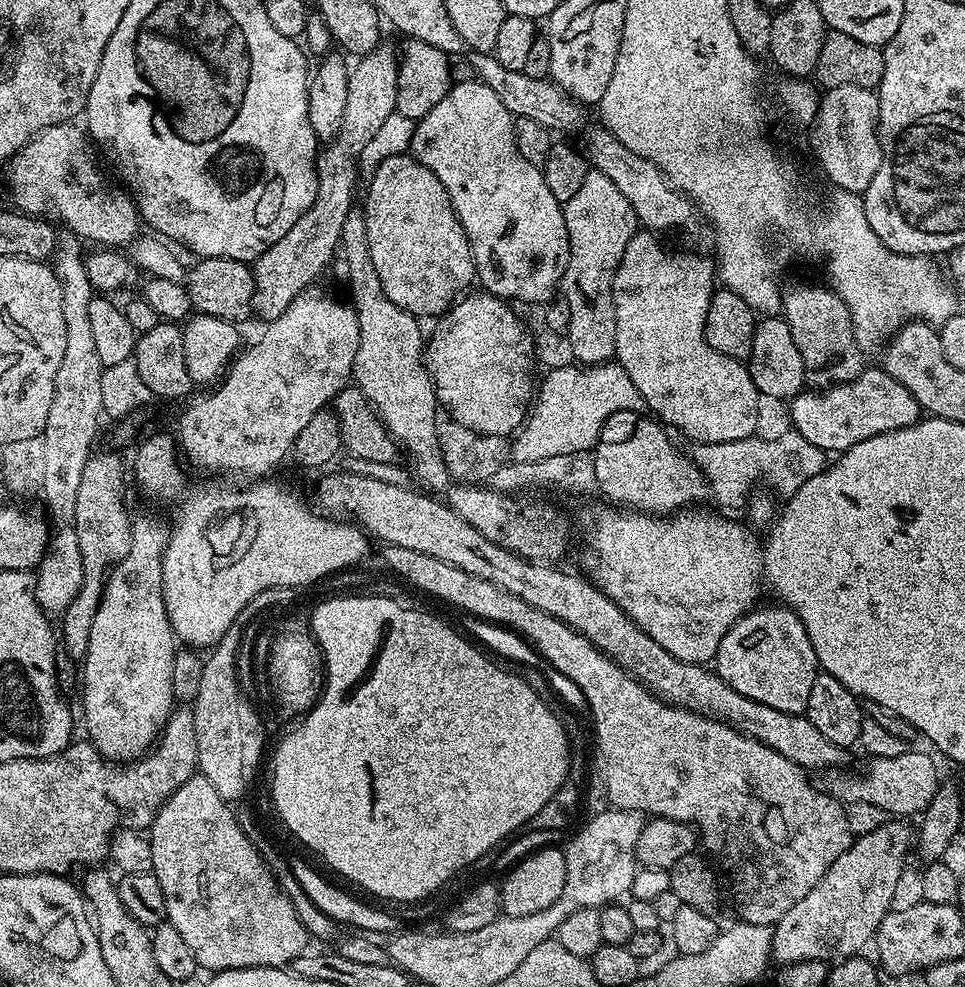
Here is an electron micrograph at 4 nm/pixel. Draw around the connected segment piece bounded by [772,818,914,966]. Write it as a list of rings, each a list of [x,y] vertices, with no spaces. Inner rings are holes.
[[[900,818],[885,819],[885,824],[877,826],[873,832],[865,836],[857,835],[851,846],[822,874],[822,882],[801,898],[795,906],[790,906],[786,914],[772,928],[772,960],[777,965],[797,964],[807,960],[823,960],[832,962],[846,960],[850,956],[863,953],[864,947],[873,943],[882,918],[894,907],[892,899],[900,888],[900,879],[904,876],[904,863],[908,860],[908,847],[913,847],[914,832],[907,828],[905,821]]]

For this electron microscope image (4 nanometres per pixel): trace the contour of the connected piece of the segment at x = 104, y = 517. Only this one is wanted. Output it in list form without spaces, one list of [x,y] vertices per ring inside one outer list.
[[[96,450],[88,457],[86,470],[82,470],[82,482],[78,486],[78,502],[74,502],[74,518],[78,550],[82,550],[84,581],[78,594],[62,614],[62,648],[72,656],[84,658],[90,652],[90,630],[98,620],[100,599],[104,597],[104,586],[110,566],[126,558],[132,545],[134,520],[133,517],[128,517],[128,508],[124,505],[124,460],[118,453]]]

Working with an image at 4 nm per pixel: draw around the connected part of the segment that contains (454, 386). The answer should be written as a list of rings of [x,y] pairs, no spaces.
[[[476,290],[461,296],[437,319],[434,334],[426,340],[426,363],[428,373],[432,375],[432,385],[436,388],[439,407],[462,426],[482,435],[508,438],[512,436],[512,431],[515,433],[525,423],[534,400],[534,341],[524,336],[516,320],[511,320],[509,312],[502,310],[502,305],[494,303],[485,291]]]

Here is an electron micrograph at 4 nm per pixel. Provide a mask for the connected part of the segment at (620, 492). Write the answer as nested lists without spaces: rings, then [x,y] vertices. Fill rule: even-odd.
[[[647,419],[642,421],[625,440],[605,439],[597,443],[592,456],[599,495],[604,495],[613,505],[649,514],[675,514],[681,508],[696,506],[704,502],[704,499],[709,499],[708,480],[700,467],[693,462],[691,455],[687,451],[679,452],[672,445],[671,438],[667,436],[669,433],[655,419]]]

